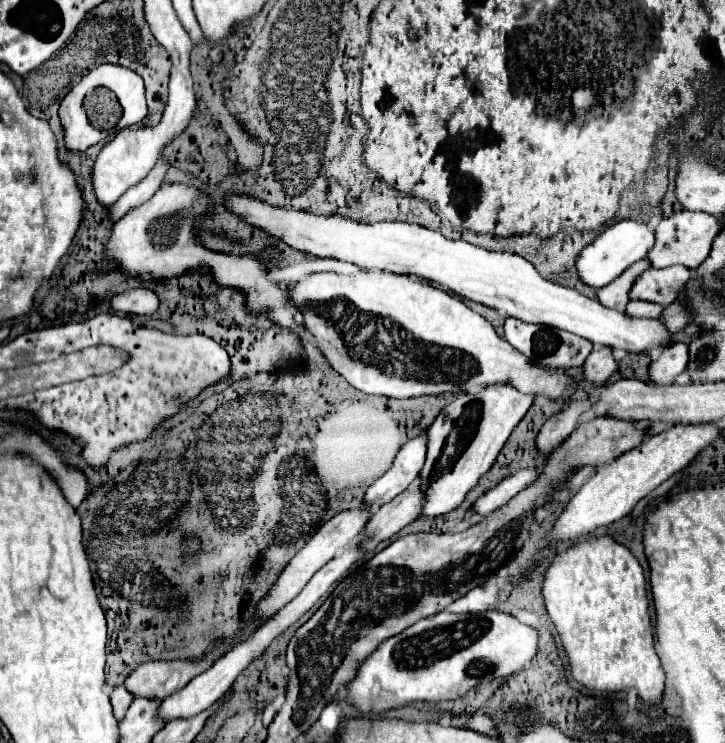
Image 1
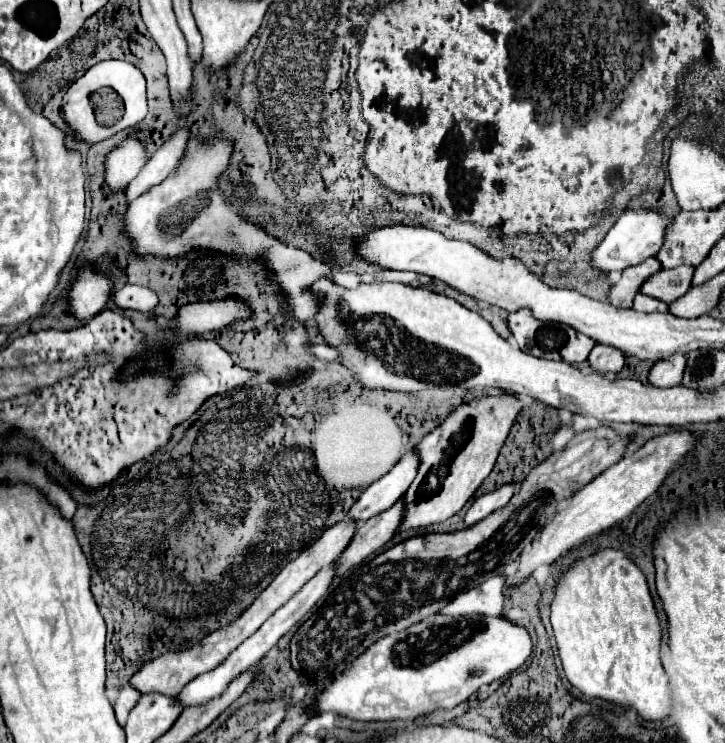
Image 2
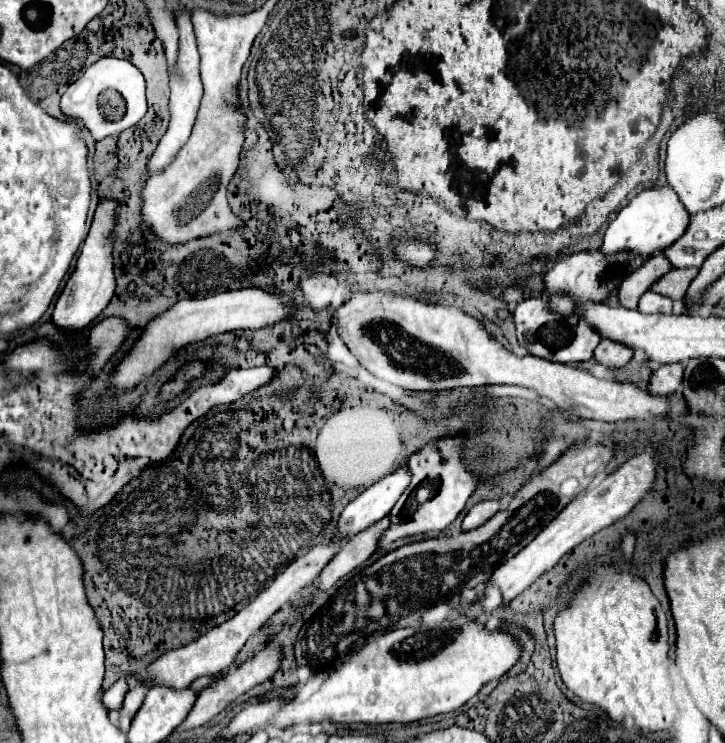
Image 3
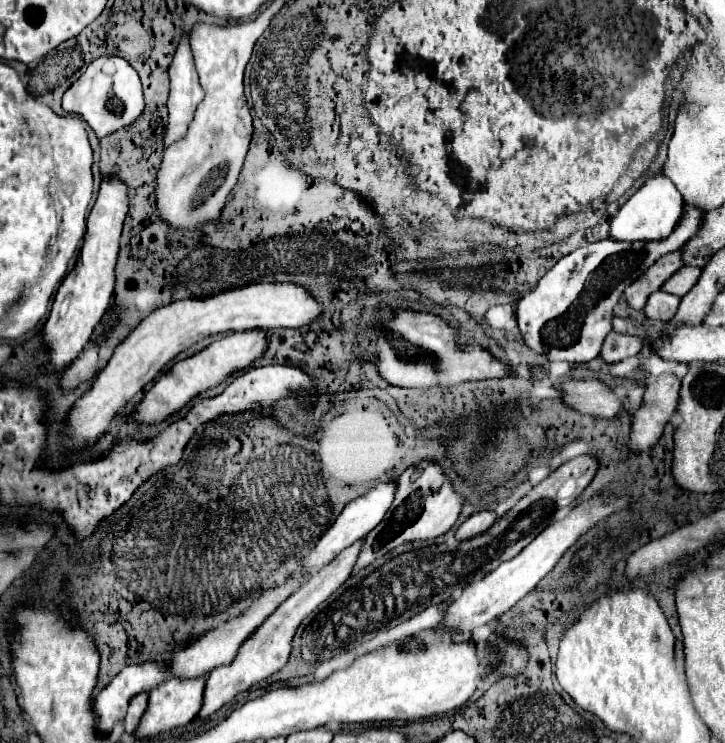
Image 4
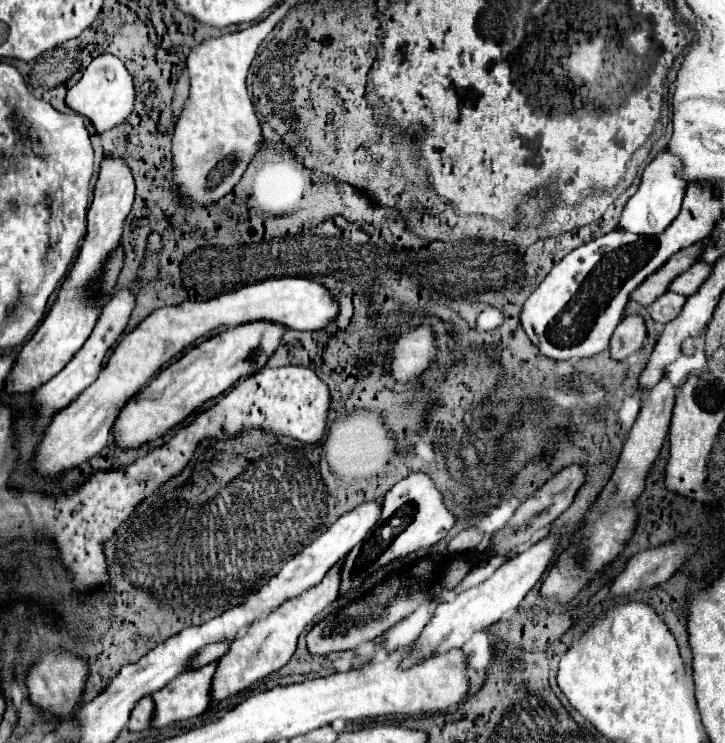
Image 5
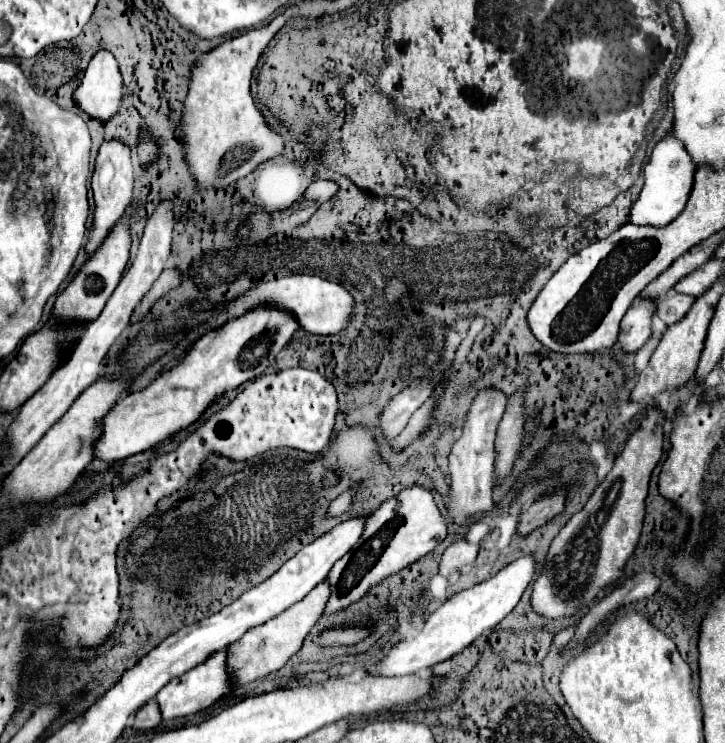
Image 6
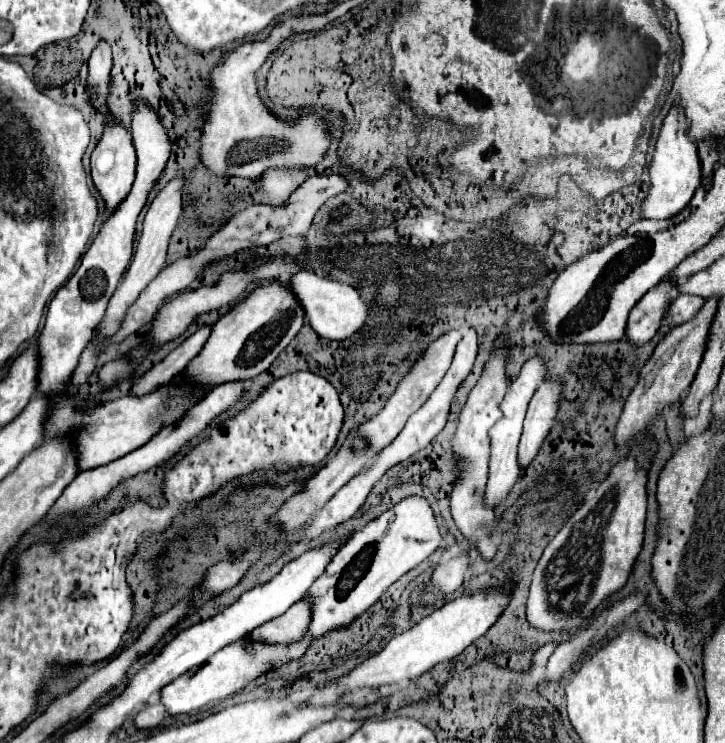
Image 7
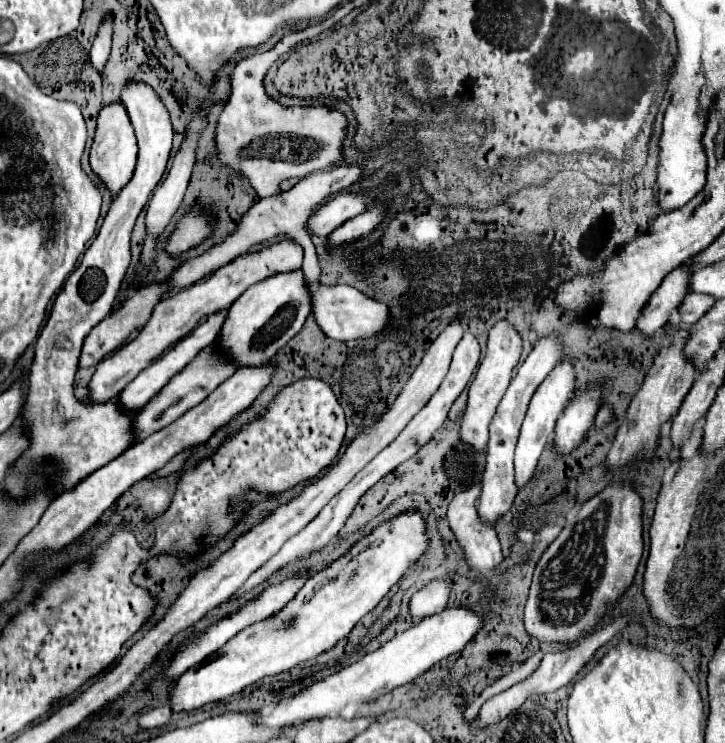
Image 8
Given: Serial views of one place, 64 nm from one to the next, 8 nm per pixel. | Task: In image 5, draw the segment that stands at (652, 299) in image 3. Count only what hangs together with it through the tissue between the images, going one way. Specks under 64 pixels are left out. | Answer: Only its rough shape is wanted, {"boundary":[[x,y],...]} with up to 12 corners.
{"boundary":[[666,292],[650,306],[656,322],[668,324],[680,314],[686,296]]}

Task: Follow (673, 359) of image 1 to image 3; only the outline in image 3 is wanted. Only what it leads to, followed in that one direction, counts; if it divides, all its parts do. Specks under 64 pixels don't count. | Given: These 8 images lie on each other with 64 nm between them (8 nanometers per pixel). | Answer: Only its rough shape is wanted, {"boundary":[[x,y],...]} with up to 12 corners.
{"boundary":[[664,364],[650,378],[652,396],[672,396],[682,384],[682,364]]}

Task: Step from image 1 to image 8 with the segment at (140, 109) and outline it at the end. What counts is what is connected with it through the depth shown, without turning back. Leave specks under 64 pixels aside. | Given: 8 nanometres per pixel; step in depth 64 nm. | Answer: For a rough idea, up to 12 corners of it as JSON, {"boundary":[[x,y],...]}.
{"boundary":[[112,16],[102,18],[90,50],[92,66],[102,72],[112,42]]}

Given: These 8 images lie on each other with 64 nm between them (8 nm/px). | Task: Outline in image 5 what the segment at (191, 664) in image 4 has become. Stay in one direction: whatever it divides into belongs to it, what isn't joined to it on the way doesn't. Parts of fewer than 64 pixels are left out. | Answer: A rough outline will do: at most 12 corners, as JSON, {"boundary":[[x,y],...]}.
{"boundary":[[230,642],[210,644],[192,660],[192,668],[220,660]]}

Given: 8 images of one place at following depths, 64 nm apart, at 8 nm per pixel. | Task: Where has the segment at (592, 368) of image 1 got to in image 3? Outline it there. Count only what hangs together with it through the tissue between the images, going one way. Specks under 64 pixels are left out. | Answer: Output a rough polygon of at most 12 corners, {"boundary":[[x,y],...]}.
{"boundary":[[606,340],[594,350],[594,360],[608,368],[632,360],[630,346]]}

